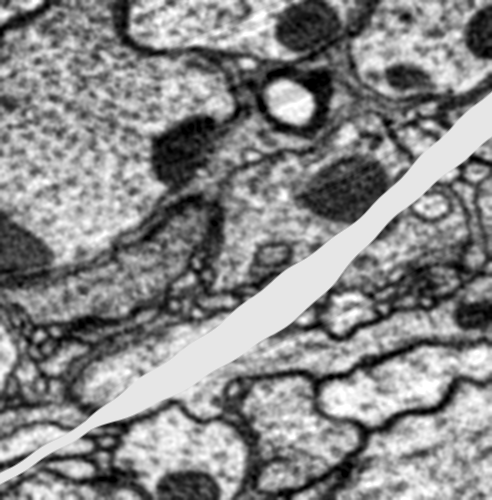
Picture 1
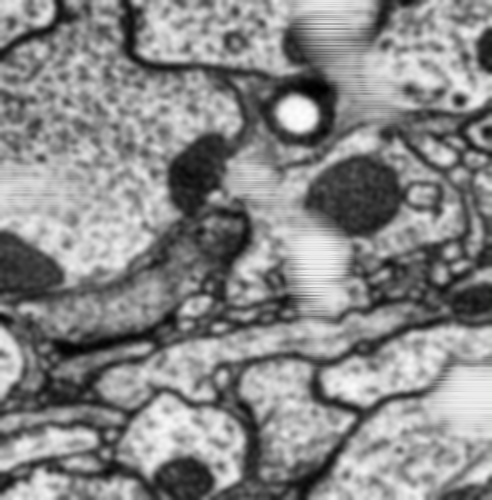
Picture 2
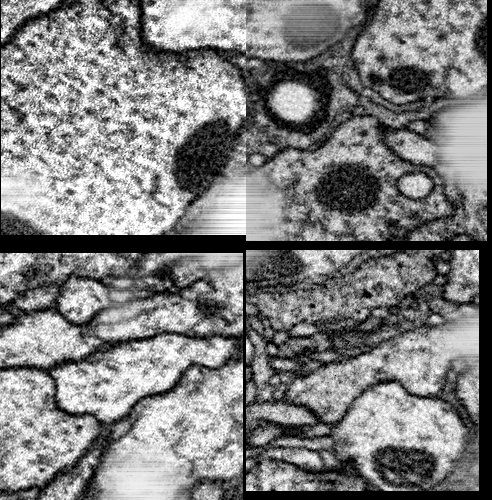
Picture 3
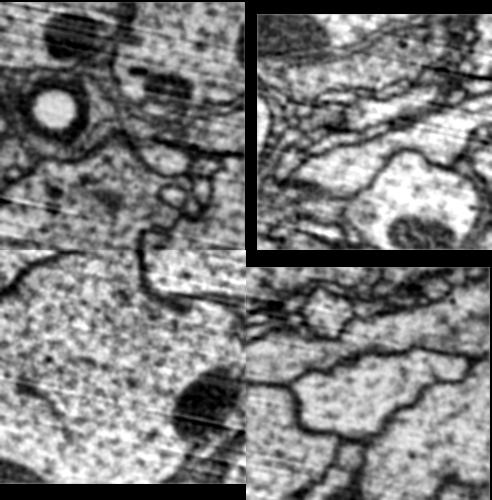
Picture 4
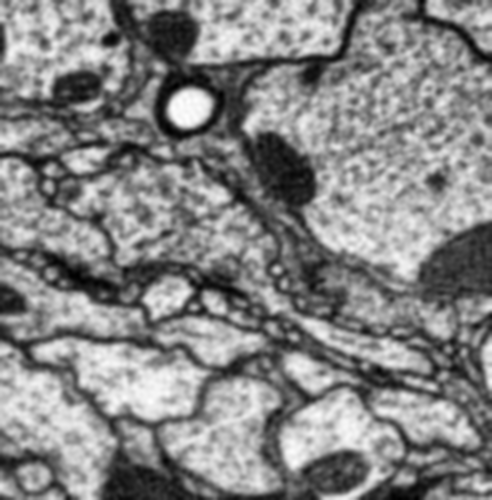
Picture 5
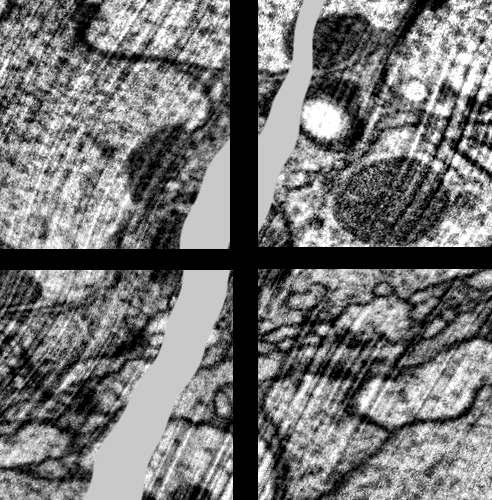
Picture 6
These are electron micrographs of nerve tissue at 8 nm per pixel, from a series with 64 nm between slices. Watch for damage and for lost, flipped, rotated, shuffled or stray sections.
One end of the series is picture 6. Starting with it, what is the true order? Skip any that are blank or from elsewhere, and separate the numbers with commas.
6, 2, 1, 3, 4, 5

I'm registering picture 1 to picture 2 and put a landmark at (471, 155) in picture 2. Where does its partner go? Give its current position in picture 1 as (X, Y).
(480, 167)

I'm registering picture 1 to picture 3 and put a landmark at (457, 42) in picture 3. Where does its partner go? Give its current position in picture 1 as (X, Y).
(451, 36)

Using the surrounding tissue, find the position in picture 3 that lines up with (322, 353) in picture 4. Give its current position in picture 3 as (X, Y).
(74, 340)

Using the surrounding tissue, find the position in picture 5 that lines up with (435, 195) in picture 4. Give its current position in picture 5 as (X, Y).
(312, 432)

